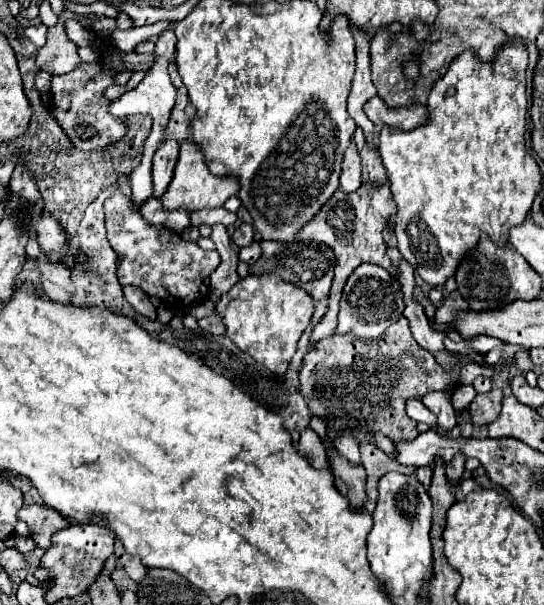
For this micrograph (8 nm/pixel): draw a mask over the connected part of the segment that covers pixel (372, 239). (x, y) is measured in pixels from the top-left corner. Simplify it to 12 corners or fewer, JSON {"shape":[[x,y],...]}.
{"shape":[[387,183],[333,193],[297,233],[337,255],[327,313],[309,347],[337,327],[341,289],[363,263],[395,279],[383,231],[397,213]]}

